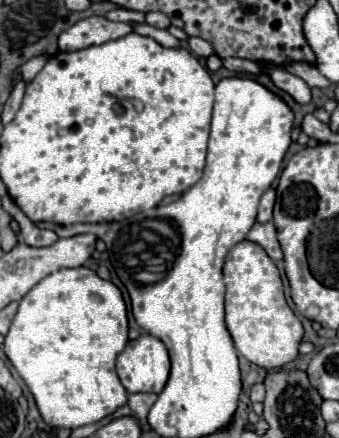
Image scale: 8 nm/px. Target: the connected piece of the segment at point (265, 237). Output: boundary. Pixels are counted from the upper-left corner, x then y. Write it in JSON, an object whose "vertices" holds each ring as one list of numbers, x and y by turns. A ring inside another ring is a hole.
{"vertices":[[254,223,254,227,248,233,248,241,258,243,268,253,270,259,274,259,274,261,282,259,282,249,278,245,276,229,272,223]]}

